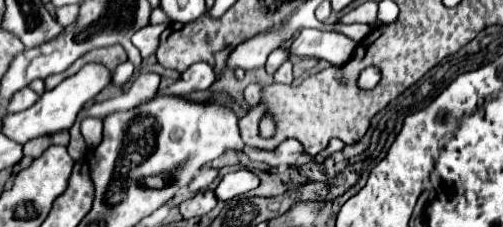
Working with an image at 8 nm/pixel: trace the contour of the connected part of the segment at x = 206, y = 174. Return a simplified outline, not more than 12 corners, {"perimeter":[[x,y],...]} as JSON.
{"perimeter":[[201,169],[189,183],[189,191],[209,187],[217,169]]}

